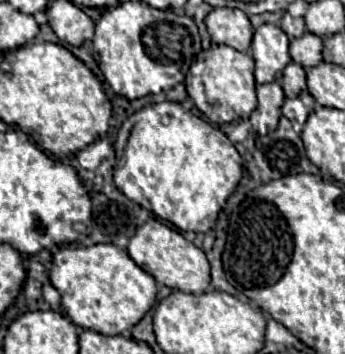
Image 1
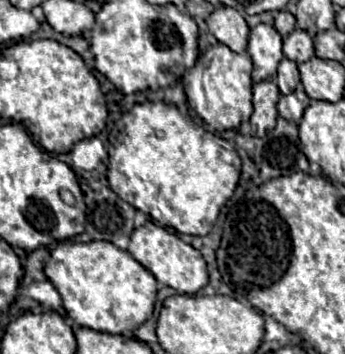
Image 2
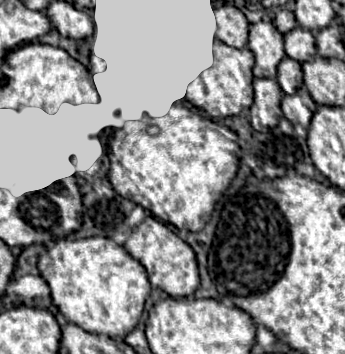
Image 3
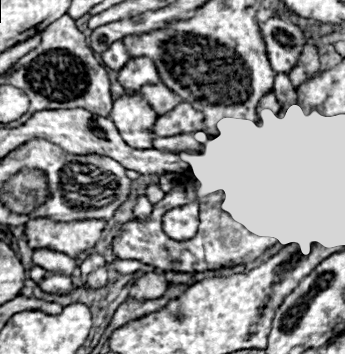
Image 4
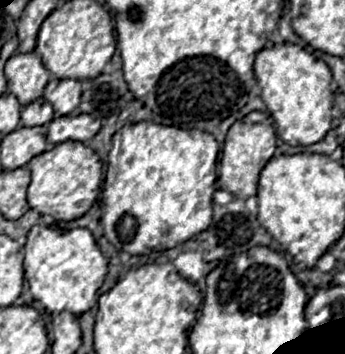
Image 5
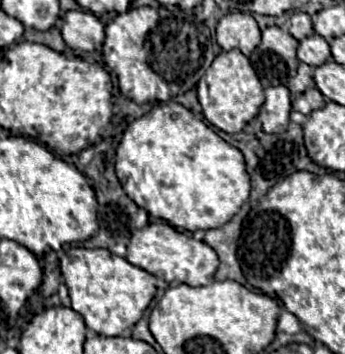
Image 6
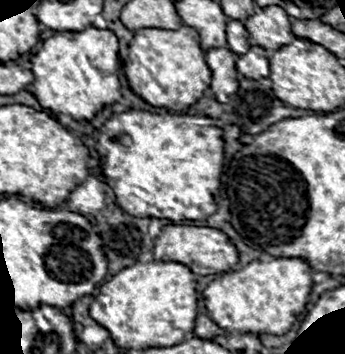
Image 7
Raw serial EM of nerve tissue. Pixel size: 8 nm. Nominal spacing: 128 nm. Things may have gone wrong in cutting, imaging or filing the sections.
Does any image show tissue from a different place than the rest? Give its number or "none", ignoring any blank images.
4

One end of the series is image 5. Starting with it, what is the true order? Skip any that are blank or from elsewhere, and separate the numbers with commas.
5, 7, 3, 2, 1, 6

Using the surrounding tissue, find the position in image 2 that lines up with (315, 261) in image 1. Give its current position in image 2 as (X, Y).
(318, 261)

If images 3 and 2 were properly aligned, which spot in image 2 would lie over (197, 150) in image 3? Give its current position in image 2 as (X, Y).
(200, 162)

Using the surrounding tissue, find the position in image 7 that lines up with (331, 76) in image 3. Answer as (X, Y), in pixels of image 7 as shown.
(273, 20)

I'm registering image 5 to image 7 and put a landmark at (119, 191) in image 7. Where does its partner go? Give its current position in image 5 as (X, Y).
(183, 232)

